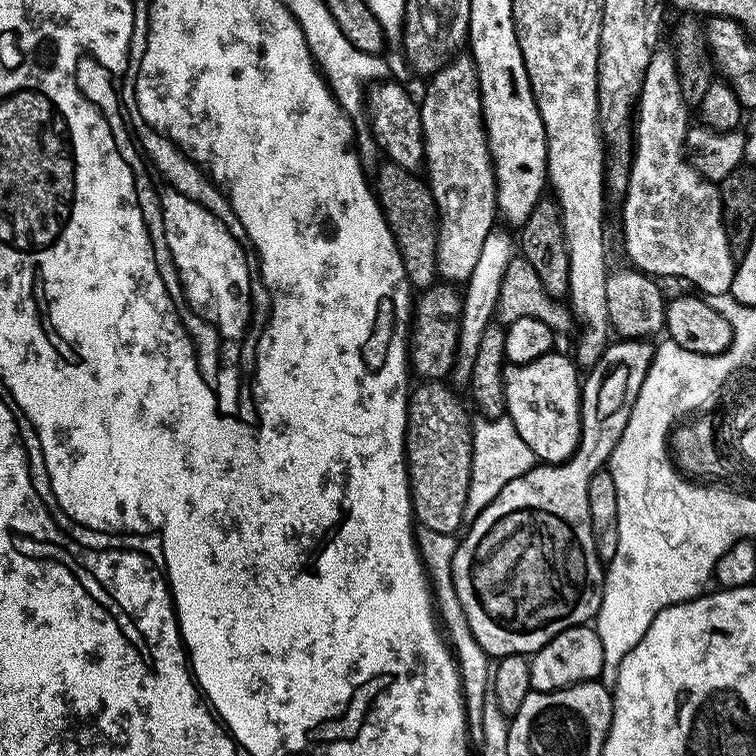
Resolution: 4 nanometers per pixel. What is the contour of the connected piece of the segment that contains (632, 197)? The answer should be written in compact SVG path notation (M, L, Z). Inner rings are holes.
M658 50L646 66L640 98L634 113L634 151L630 178L622 193L624 205L620 208L620 228L628 239L628 256L631 267L649 274L677 272L684 280L693 284L705 297L716 298L731 293L732 279L737 261L726 242L726 230L722 222L720 190L694 167L686 155L684 140L688 137L689 105L684 103L682 90L678 86L676 58L671 51Z

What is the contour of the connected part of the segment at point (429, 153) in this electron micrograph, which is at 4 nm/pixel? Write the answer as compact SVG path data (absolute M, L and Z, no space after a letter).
M457 54L442 70L438 70L427 81L424 97L419 97L422 134L424 135L424 164L428 168L426 183L432 191L438 214L438 246L436 247L436 270L445 281L467 282L474 274L474 266L482 255L482 246L494 230L492 224L498 220L496 206L496 171L488 145L488 131L484 129L484 111L480 97L478 70L471 55Z

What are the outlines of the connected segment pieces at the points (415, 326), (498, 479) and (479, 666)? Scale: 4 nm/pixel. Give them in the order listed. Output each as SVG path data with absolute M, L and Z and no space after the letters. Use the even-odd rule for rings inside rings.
M437 282L415 297L408 333L408 362L411 371L415 375L417 372L421 381L447 381L452 375L460 333L460 315L464 306L461 293L452 288L455 287L451 283Z
M506 414L487 420L477 415L472 425L472 465L470 466L470 489L467 490L466 507L463 510L464 523L472 523L474 518L497 497L507 482L514 478L522 478L531 468L537 467L536 455L522 442L522 434L514 426L514 422Z
M417 527L414 535L416 537L416 549L420 555L420 561L424 563L424 571L428 574L428 582L434 599L434 611L442 625L443 635L446 643L456 657L456 668L460 671L460 688L465 697L472 700L477 709L485 705L486 682L489 677L488 662L490 657L482 646L470 634L470 622L466 622L466 610L462 610L462 602L458 598L458 590L454 590L454 554L456 553L457 541L452 536L438 534L438 530Z

